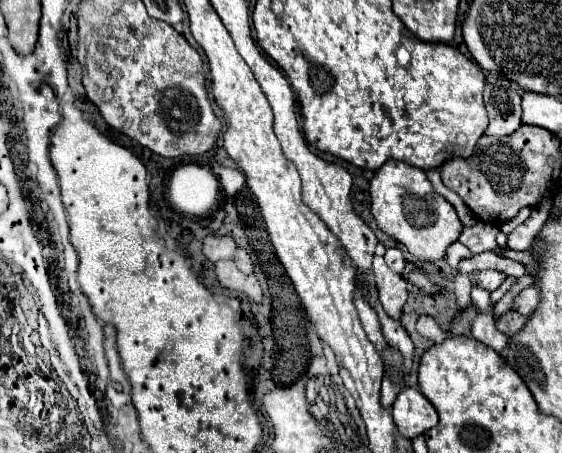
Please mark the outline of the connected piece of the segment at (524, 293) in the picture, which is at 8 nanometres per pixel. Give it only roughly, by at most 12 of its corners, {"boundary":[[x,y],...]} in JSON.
{"boundary":[[540,285],[520,291],[514,311],[532,315],[540,303]]}

